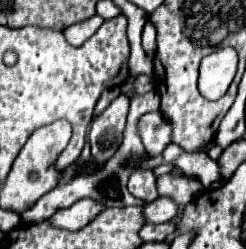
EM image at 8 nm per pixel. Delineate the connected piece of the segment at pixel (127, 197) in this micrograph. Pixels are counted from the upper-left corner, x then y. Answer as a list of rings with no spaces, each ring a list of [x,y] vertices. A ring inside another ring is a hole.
[[[156,89],[148,91],[146,95],[134,95],[132,97],[132,105],[130,105],[130,115],[128,115],[128,121],[126,121],[126,129],[124,129],[124,139],[120,143],[120,149],[114,153],[114,157],[104,163],[102,167],[96,167],[92,173],[82,173],[78,175],[76,179],[72,179],[68,185],[64,187],[56,187],[52,191],[48,191],[44,197],[40,197],[36,201],[36,205],[28,211],[24,211],[20,217],[24,223],[32,223],[32,221],[44,221],[46,217],[50,217],[54,213],[54,209],[62,209],[62,207],[70,207],[74,205],[76,201],[84,199],[84,197],[90,197],[94,199],[96,203],[104,205],[104,207],[128,207],[128,205],[144,205],[144,201],[136,201],[136,197],[132,197],[126,189],[126,183],[128,183],[128,165],[124,165],[124,161],[128,161],[128,157],[136,157],[136,155],[148,155],[140,137],[138,137],[138,131],[136,131],[136,123],[138,123],[138,117],[148,113],[148,111],[156,111],[160,107],[160,95],[156,93]]]

